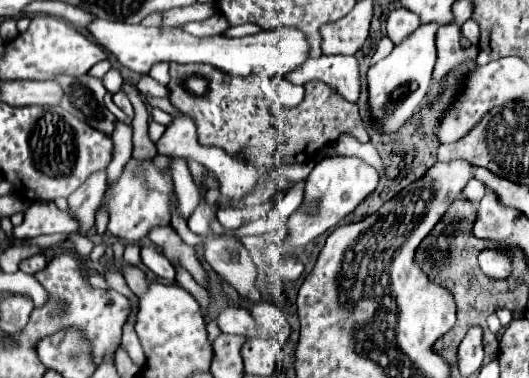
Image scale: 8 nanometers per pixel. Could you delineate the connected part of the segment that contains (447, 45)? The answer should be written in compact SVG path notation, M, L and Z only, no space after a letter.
M453 22L453 24L445 24L437 30L437 64L435 64L435 72L433 72L433 84L431 84L431 92L429 98L433 98L433 94L439 88L439 80L457 64L465 62L465 60L476 60L479 49L476 46L469 48L461 48L459 44L461 40L461 28Z

